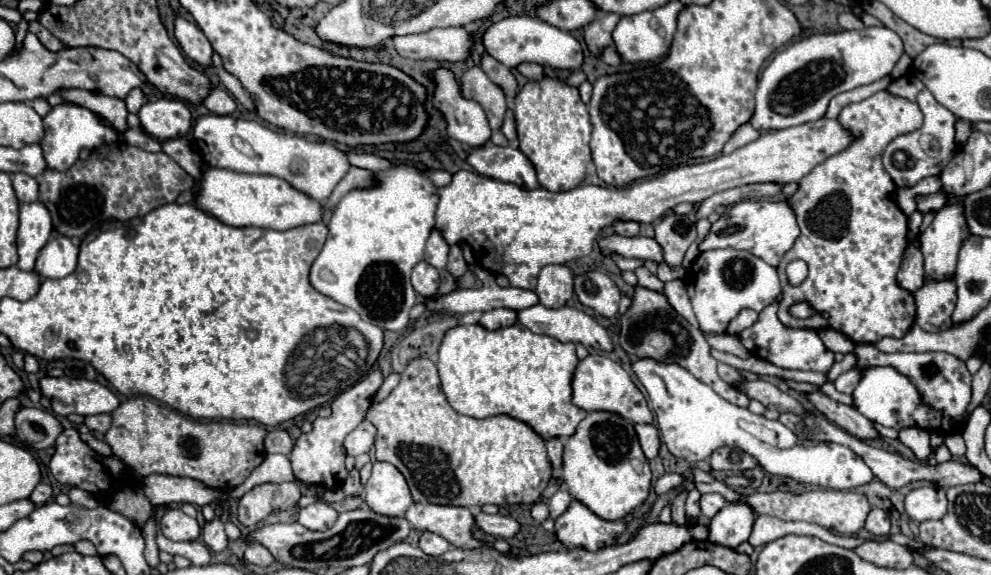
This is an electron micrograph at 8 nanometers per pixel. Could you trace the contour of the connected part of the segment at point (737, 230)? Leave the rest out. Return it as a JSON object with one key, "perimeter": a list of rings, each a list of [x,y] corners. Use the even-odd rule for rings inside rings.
{"perimeter":[[[744,199],[732,205],[726,215],[722,215],[714,225],[712,233],[700,241],[700,251],[718,249],[718,247],[734,247],[748,249],[750,253],[764,259],[768,265],[776,267],[780,257],[794,245],[800,237],[800,227],[796,221],[796,213],[786,199],[782,201],[752,201]]]}

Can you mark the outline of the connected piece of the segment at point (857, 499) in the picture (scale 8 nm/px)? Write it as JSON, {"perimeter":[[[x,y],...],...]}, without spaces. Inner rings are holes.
{"perimeter":[[[816,489],[816,491],[808,491],[802,495],[794,495],[794,493],[754,493],[746,499],[746,503],[756,511],[756,513],[766,513],[766,515],[774,515],[782,521],[808,521],[808,523],[816,523],[820,527],[826,527],[832,533],[838,535],[854,535],[858,533],[864,523],[866,517],[870,513],[870,503],[866,499],[864,493],[854,493],[854,491],[830,491],[830,489]]]}

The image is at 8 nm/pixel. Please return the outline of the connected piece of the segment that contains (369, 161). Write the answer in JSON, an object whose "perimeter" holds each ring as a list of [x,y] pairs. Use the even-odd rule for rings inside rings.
{"perimeter":[[[348,153],[348,159],[354,167],[360,167],[360,169],[368,169],[368,171],[382,171],[382,169],[388,169],[392,163],[382,159],[382,157],[376,157],[376,155],[370,155],[370,153],[364,153],[364,155],[356,155],[356,153]]]}

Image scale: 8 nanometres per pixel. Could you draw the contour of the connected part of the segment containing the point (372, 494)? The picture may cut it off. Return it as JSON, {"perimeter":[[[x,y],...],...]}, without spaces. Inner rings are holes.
{"perimeter":[[[374,461],[372,475],[364,485],[364,501],[380,515],[402,517],[412,505],[412,495],[404,475],[386,461]]]}

